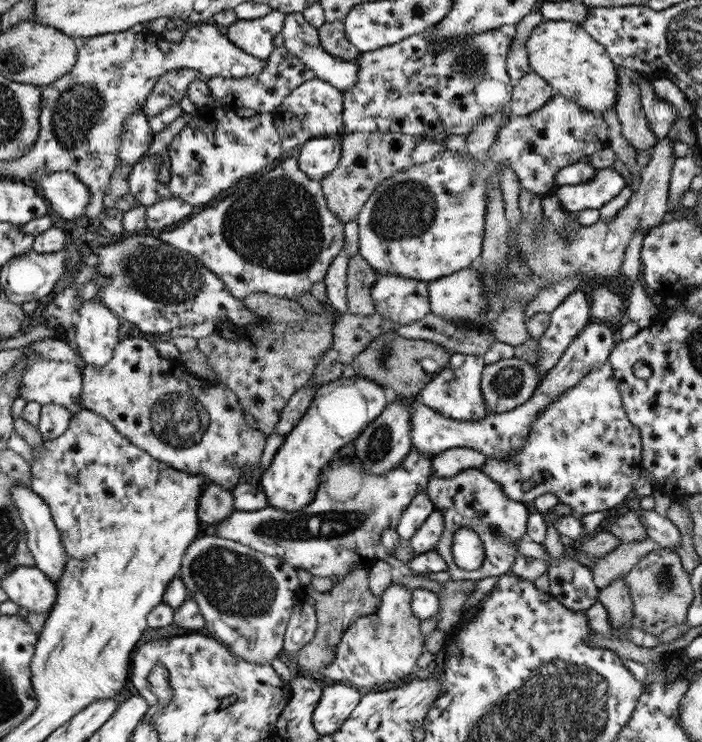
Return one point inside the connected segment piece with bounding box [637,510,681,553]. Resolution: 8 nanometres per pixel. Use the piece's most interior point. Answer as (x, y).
(661, 529)

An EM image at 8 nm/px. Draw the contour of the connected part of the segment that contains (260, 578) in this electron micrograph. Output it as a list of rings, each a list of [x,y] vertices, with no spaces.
[[[201,534],[187,548],[179,576],[198,605],[210,637],[252,664],[270,664],[278,657],[295,599],[304,600],[293,566],[236,541]]]

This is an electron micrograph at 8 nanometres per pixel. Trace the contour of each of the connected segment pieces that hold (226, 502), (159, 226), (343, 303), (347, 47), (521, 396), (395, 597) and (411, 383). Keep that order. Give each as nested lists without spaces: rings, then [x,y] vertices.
[[[206,482],[202,496],[198,498],[199,508],[198,515],[204,525],[218,524],[226,520],[228,515],[235,512],[234,497],[231,489],[226,489],[222,485],[216,485],[212,482]]]
[[[164,197],[157,203],[147,206],[146,225],[148,231],[158,232],[184,222],[197,208],[180,197]]]
[[[336,256],[330,264],[324,284],[326,288],[327,303],[338,314],[348,312],[347,306],[347,271],[349,258],[346,256]]]
[[[343,22],[325,23],[318,29],[320,45],[328,54],[354,61],[359,57],[359,50],[347,39]]]
[[[520,358],[488,364],[481,375],[482,397],[492,414],[519,407],[532,398],[539,383],[533,366]]]
[[[396,575],[384,589],[376,612],[358,617],[343,633],[337,656],[320,674],[328,683],[336,682],[356,688],[375,689],[380,684],[410,676],[416,670],[416,661],[423,653],[425,636],[420,631],[420,620],[412,612],[413,590],[398,582]]]
[[[390,331],[376,337],[358,356],[352,364],[356,376],[374,381],[384,388],[392,388],[397,395],[404,397],[418,397],[418,394],[428,381],[433,380],[436,374],[426,372],[422,368],[422,360],[431,358],[438,363],[439,370],[445,368],[450,361],[452,351],[442,346],[440,343],[431,340],[410,340],[400,336],[394,331]]]

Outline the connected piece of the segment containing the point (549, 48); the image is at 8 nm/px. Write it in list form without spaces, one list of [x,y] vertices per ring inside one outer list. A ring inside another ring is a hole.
[[[548,20],[536,26],[528,37],[526,52],[529,58],[529,65],[532,72],[539,74],[557,94],[564,95],[566,98],[579,104],[584,110],[599,112],[606,116],[610,110],[614,109],[616,96],[618,96],[618,71],[604,45],[594,40],[582,27],[564,20]]]

